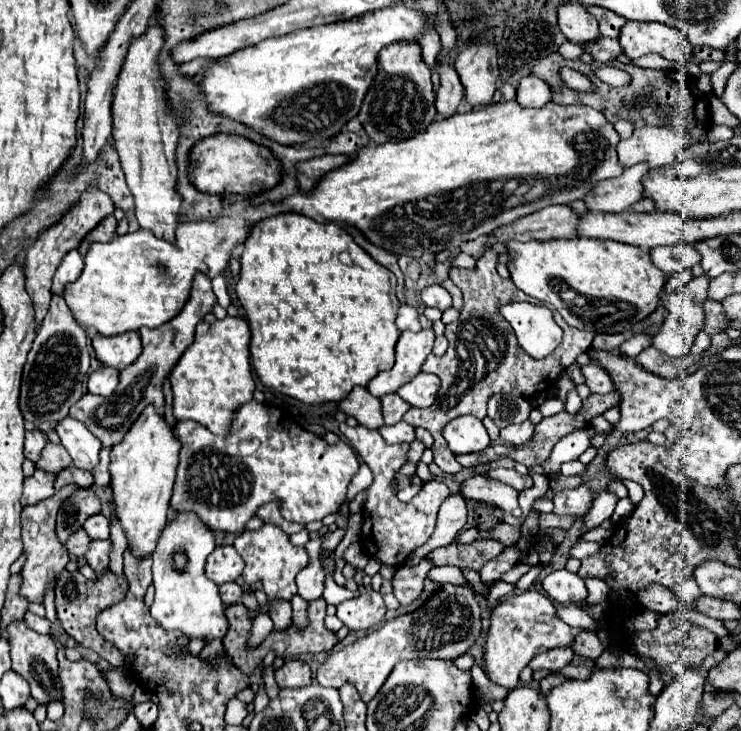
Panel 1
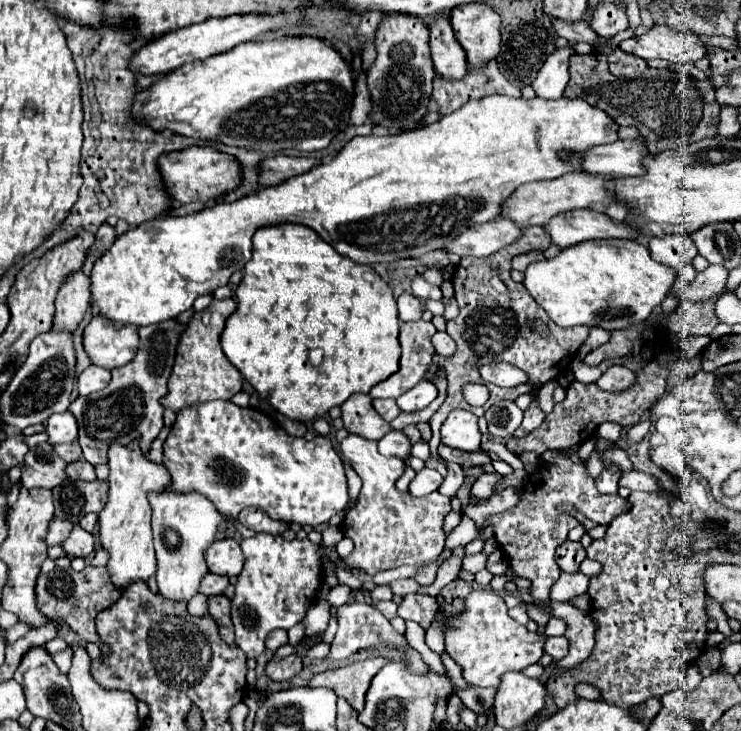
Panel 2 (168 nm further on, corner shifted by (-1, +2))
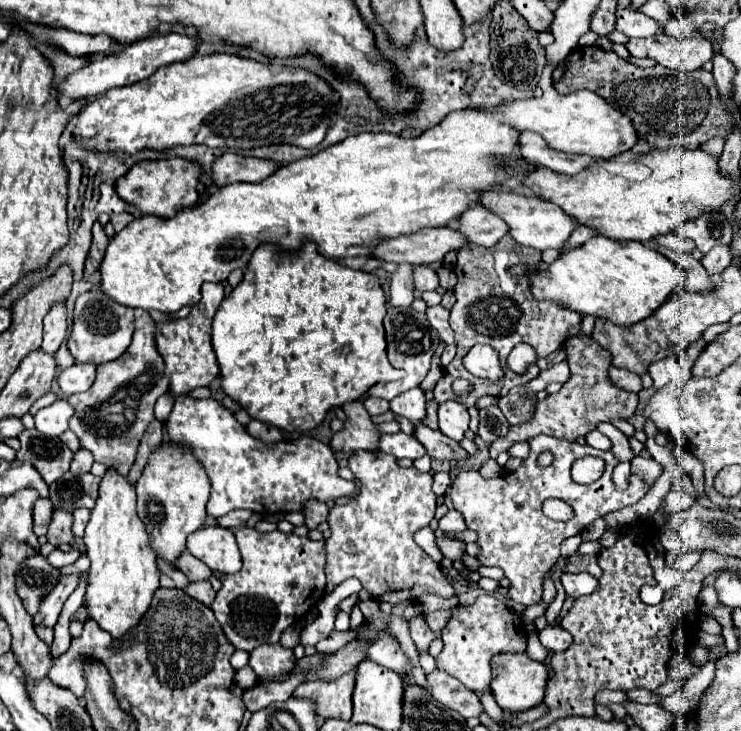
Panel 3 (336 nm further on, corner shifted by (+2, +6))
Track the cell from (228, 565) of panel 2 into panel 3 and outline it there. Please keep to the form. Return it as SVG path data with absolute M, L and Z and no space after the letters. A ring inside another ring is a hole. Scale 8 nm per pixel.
M202 527L190 533L186 549L214 573L236 573L240 569L240 551L234 533L224 527Z

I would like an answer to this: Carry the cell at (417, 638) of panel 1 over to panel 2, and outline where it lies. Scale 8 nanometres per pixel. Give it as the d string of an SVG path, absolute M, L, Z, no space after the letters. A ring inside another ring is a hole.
M369 657L347 667L327 669L323 673L317 673L309 681L309 687L331 687L339 697L345 697L357 711L361 711L365 705L369 681L373 681L377 671L387 663L387 657Z

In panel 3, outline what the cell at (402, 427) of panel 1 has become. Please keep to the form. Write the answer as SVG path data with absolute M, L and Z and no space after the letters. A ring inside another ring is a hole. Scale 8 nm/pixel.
M396 433L396 435L382 435L380 437L380 451L394 455L396 459L406 457L406 459L418 459L428 455L424 445L416 441L414 435L406 435L406 433Z

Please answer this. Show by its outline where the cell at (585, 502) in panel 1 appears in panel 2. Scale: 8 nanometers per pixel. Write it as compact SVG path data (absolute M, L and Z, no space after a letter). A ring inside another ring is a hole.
M557 457L555 463L545 463L545 467L537 471L537 477L533 473L527 479L523 499L517 507L499 515L491 515L485 523L493 523L495 539L509 555L509 563L517 571L517 575L531 581L531 595L537 601L549 599L549 589L561 573L555 561L555 547L561 545L567 539L567 533L577 525L571 523L569 513L561 513L557 509L563 503L571 503L579 513L599 525L609 525L617 515L629 509L629 501L621 499L619 495L603 495L597 491L595 481L585 471L585 463L577 465L571 461L571 457Z

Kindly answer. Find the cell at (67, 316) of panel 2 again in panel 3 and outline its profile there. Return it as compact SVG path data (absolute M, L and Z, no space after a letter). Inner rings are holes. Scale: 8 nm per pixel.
M58 303L50 309L50 313L44 317L44 341L42 351L54 355L58 347L62 345L64 337L68 333L68 321L66 321L66 307L64 303Z

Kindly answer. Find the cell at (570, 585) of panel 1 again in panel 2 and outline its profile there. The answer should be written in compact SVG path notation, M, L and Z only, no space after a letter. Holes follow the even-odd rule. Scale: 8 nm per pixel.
M561 573L561 577L553 583L551 589L551 601L571 601L573 597L579 597L587 593L589 577L583 573Z

